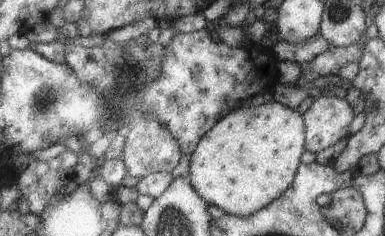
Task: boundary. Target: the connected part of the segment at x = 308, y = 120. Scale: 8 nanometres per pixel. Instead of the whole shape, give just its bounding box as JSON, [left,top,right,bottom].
[303,93,355,153]

